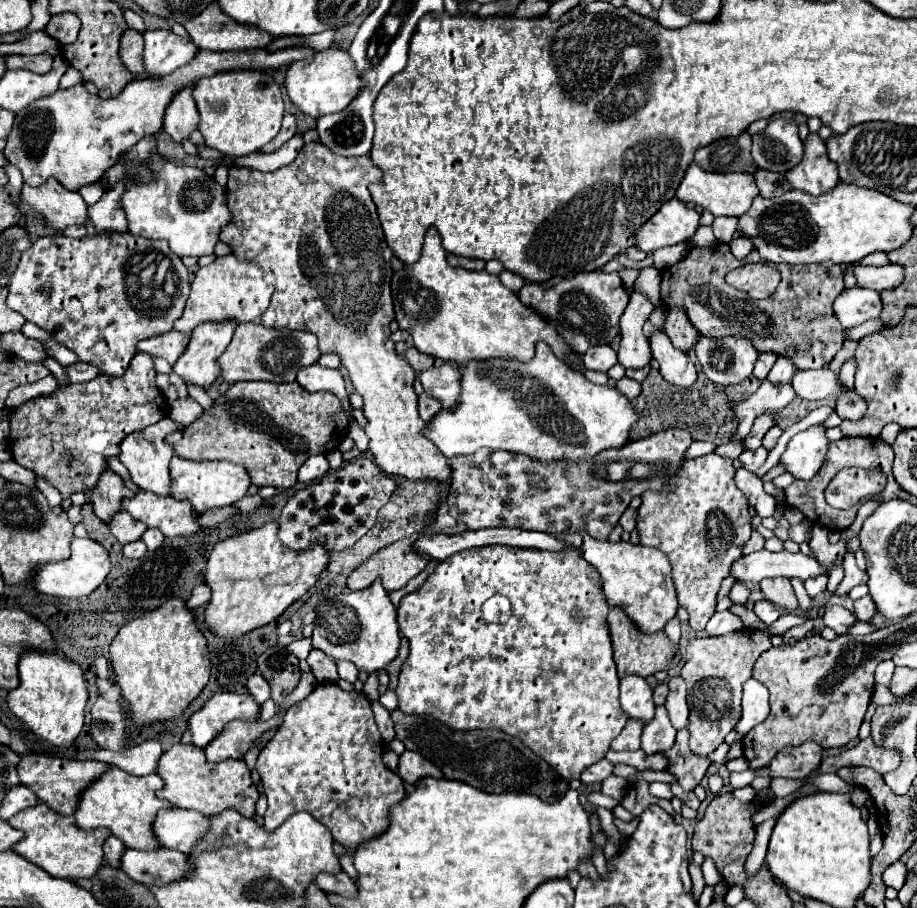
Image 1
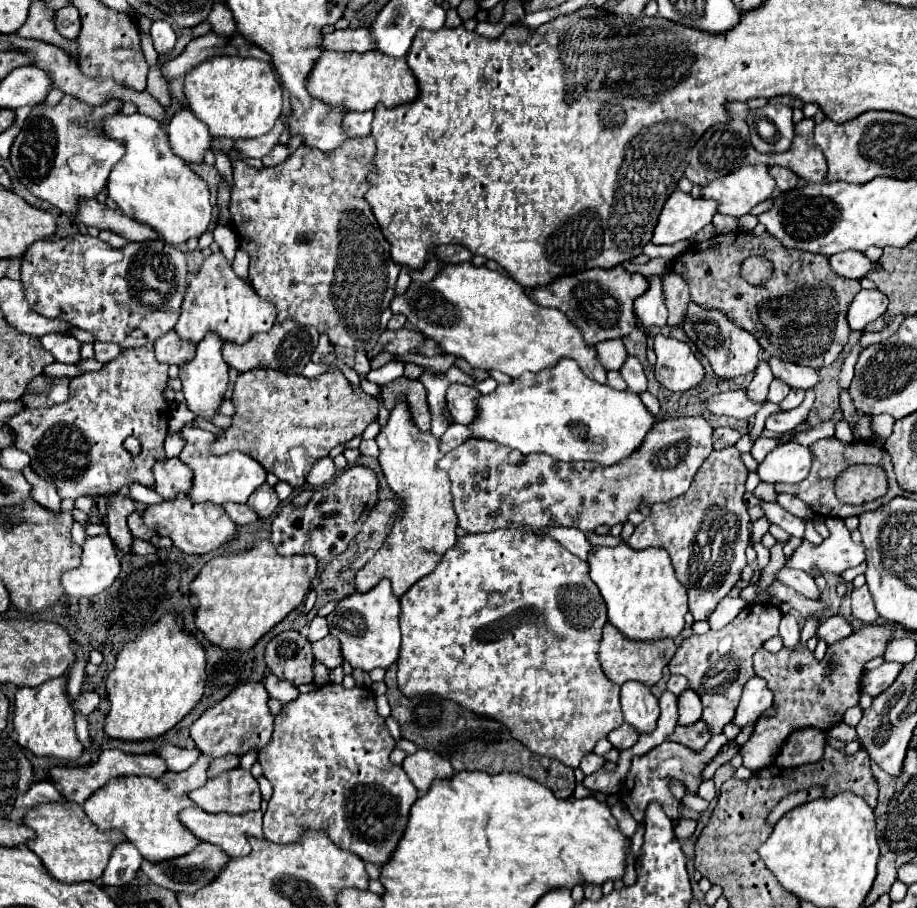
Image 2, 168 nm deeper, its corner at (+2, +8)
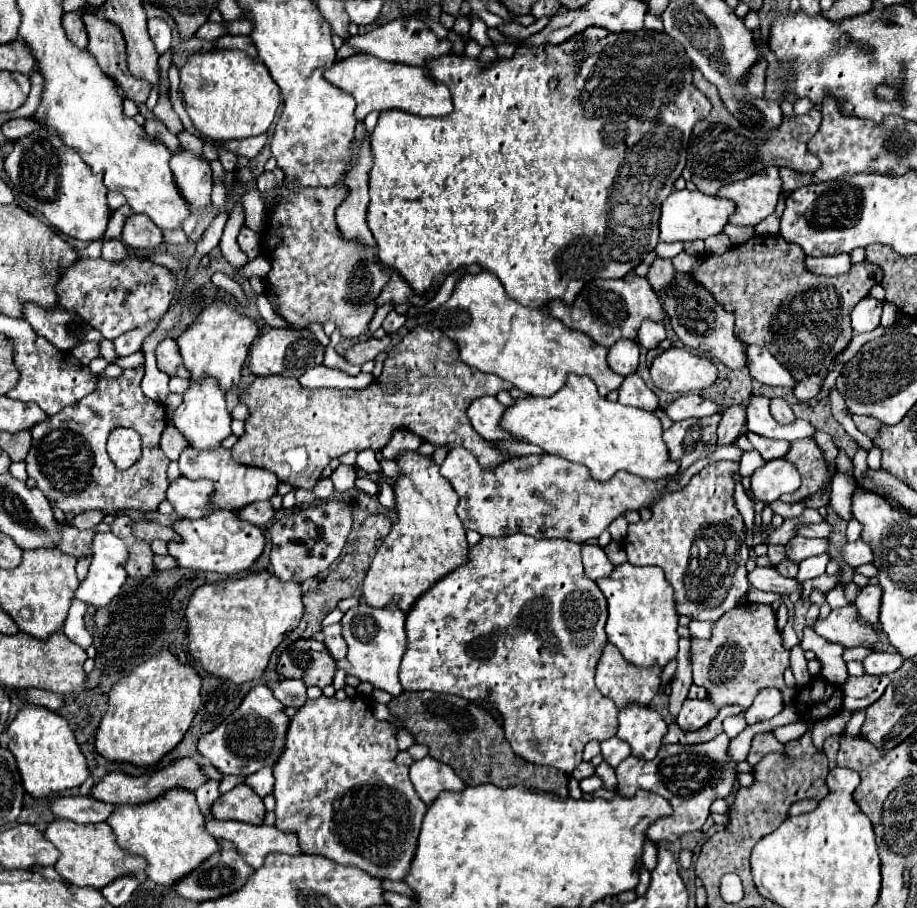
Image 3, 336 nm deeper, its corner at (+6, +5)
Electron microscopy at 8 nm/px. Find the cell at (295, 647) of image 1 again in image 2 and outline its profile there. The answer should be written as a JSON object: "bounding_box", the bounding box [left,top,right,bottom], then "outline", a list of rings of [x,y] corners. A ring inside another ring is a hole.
{"bounding_box":[307,616,329,642],"outline":[[[315,616],[315,620],[311,622],[309,626],[309,632],[307,632],[307,638],[311,642],[317,642],[321,638],[325,638],[329,634],[329,624],[327,624],[327,618],[325,616]]]}

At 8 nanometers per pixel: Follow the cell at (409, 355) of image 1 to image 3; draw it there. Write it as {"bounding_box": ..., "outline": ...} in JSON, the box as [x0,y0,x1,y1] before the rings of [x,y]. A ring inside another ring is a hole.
{"bounding_box":[345,335,391,365],"outline":[[[385,335],[383,339],[367,339],[363,343],[357,343],[355,347],[351,347],[347,353],[345,353],[345,359],[349,363],[355,363],[355,365],[363,365],[365,361],[369,359],[375,359],[381,351],[385,351],[385,347],[389,347],[391,343],[391,337]]]}

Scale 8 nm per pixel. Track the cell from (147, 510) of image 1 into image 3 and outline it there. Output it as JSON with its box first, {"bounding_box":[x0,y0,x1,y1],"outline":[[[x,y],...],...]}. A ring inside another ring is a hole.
{"bounding_box":[169,509,265,575],"outline":[[[211,509],[207,515],[193,521],[179,519],[173,523],[173,529],[181,537],[181,541],[169,543],[169,555],[173,555],[181,567],[189,569],[235,575],[249,569],[265,547],[261,529],[247,521],[241,521],[233,511],[227,509]]]}

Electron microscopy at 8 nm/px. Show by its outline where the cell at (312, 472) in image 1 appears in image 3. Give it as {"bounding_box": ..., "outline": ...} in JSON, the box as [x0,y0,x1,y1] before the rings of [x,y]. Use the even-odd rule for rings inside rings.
{"bounding_box":[313,477,333,501],"outline":[[[323,477],[323,479],[319,479],[317,483],[315,483],[315,487],[313,487],[313,493],[315,493],[315,497],[317,499],[321,499],[321,501],[325,501],[325,499],[329,499],[331,495],[333,495],[333,483],[331,483],[331,479],[329,477]]]}

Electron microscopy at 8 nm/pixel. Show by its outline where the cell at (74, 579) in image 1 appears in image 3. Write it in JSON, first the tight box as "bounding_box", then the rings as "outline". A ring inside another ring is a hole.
{"bounding_box":[75,533,127,607],"outline":[[[97,533],[93,537],[93,561],[89,567],[89,575],[79,583],[75,591],[75,599],[103,607],[107,605],[121,589],[127,579],[125,561],[127,547],[125,543],[109,533]]]}

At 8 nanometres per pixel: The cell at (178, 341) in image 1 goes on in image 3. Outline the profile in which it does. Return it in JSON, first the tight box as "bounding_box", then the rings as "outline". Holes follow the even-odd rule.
{"bounding_box":[157,339,191,379],"outline":[[[165,339],[157,345],[157,367],[161,371],[165,371],[169,377],[177,375],[177,377],[183,377],[183,379],[191,379],[189,371],[183,367],[179,349],[177,349],[173,339]]]}

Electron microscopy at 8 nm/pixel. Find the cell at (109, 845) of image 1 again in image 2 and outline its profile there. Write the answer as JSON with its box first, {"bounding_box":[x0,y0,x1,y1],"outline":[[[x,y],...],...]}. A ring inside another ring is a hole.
{"bounding_box":[101,842,143,886],"outline":[[[127,842],[119,844],[105,868],[105,874],[101,878],[103,884],[107,886],[129,884],[137,876],[141,862],[143,862],[143,856],[139,856],[139,850],[133,844],[127,844]]]}

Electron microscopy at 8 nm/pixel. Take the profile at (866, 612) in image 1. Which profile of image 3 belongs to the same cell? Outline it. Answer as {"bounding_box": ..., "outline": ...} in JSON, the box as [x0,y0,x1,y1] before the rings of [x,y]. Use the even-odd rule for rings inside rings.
{"bounding_box":[853,585,881,625],"outline":[[[867,585],[859,591],[859,595],[855,597],[853,603],[859,611],[859,617],[869,623],[875,625],[879,619],[879,605],[881,605],[881,587],[879,585]]]}

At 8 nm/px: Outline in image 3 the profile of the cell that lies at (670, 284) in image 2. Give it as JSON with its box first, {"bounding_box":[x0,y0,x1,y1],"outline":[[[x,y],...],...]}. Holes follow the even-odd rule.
{"bounding_box":[647,259,675,293],"outline":[[[655,259],[649,273],[647,281],[651,283],[655,293],[663,293],[675,279],[675,269],[671,265],[671,259]]]}

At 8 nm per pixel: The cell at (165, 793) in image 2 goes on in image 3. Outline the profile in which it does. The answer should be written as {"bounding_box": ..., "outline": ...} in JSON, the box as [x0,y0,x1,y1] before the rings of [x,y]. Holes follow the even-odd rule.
{"bounding_box":[107,789,219,885],"outline":[[[167,789],[155,801],[137,805],[115,805],[115,811],[107,817],[117,835],[119,847],[141,855],[147,861],[147,877],[159,885],[173,885],[189,871],[193,871],[201,861],[219,851],[217,841],[203,829],[203,813],[197,805],[195,793],[187,789]]]}

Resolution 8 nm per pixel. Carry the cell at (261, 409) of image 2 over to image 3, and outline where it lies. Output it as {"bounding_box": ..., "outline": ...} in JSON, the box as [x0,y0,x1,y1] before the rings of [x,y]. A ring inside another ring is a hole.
{"bounding_box":[231,325,513,489],"outline":[[[419,325],[413,331],[409,331],[407,337],[389,351],[389,355],[391,357],[385,361],[381,377],[375,379],[365,389],[329,389],[329,387],[307,389],[301,387],[297,379],[291,377],[257,377],[239,395],[239,401],[249,407],[249,417],[245,421],[245,433],[231,447],[231,457],[243,465],[261,467],[275,473],[283,483],[289,483],[293,489],[313,489],[313,485],[321,477],[321,471],[329,465],[333,457],[341,457],[351,449],[353,451],[363,451],[367,447],[371,447],[373,451],[383,449],[395,427],[407,427],[423,441],[429,441],[433,445],[465,447],[477,455],[481,467],[485,469],[497,467],[507,459],[499,449],[489,445],[473,431],[465,415],[465,407],[475,397],[509,391],[513,387],[511,383],[503,379],[499,381],[499,377],[495,375],[487,373],[483,375],[479,373],[479,369],[465,365],[459,359],[455,343],[433,325]]]}

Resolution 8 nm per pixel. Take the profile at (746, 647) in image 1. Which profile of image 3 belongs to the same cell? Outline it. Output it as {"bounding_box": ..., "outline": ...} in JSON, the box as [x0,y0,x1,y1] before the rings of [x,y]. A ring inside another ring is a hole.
{"bounding_box":[691,603,796,709],"outline":[[[745,603],[727,611],[713,629],[711,639],[691,639],[693,683],[707,691],[707,701],[717,709],[739,705],[747,709],[757,691],[777,687],[784,694],[784,703],[793,704],[796,687],[785,687],[784,671],[789,667],[789,651],[781,643],[781,633],[775,625],[775,611],[771,605]]]}

